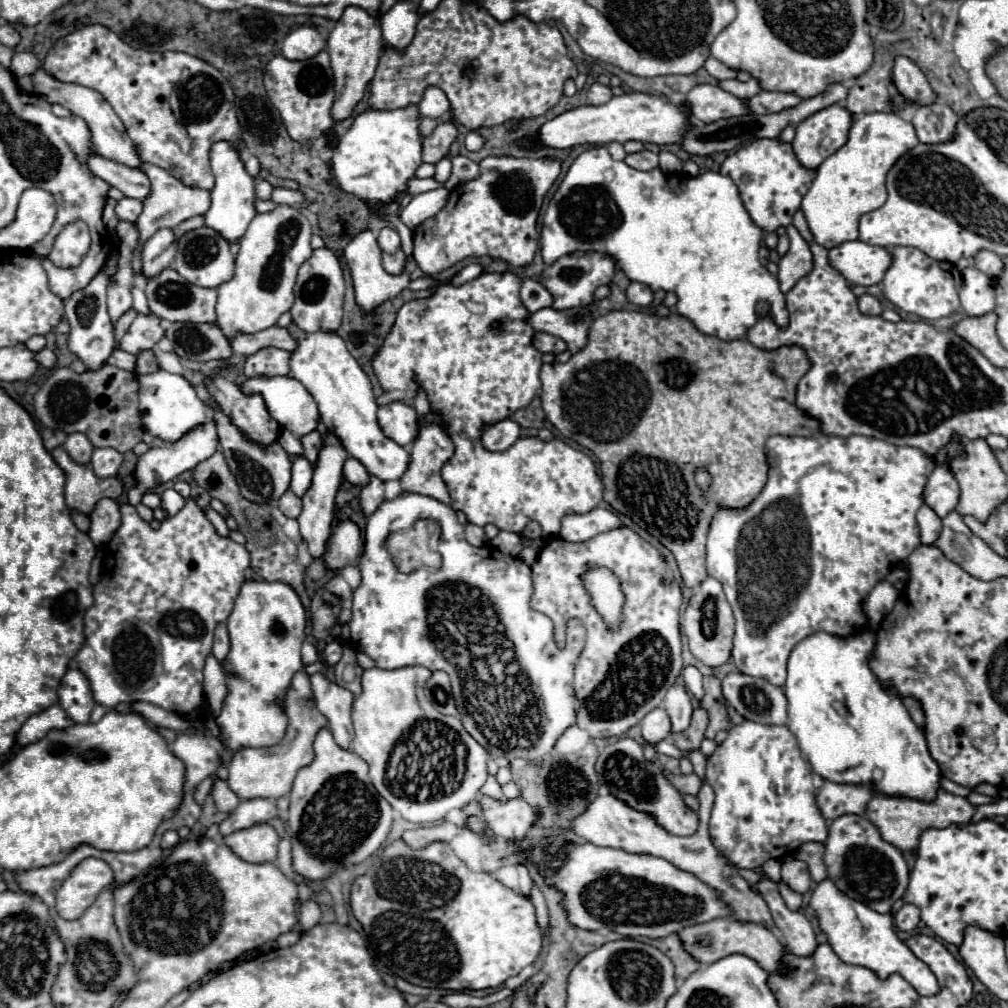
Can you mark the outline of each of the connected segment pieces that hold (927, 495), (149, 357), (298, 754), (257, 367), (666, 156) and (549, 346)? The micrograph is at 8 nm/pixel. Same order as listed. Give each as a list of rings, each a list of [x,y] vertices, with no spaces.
[[[946,464],[936,466],[924,488],[924,502],[940,518],[944,518],[948,512],[952,512],[956,508],[958,496],[960,496],[960,488],[958,488],[956,478],[948,470],[948,466]]]
[[[142,350],[142,354],[136,354],[136,366],[134,372],[138,376],[142,374],[152,374],[154,370],[158,370],[158,360],[156,354],[152,350]]]
[[[296,672],[292,678],[292,686],[282,702],[286,706],[288,714],[288,730],[280,744],[272,748],[242,748],[232,756],[232,762],[228,764],[228,786],[238,794],[242,800],[250,798],[270,798],[278,800],[286,796],[292,790],[292,782],[300,768],[308,766],[314,760],[312,742],[320,728],[328,726],[326,718],[318,712],[310,688],[310,678],[306,672]]]
[[[262,348],[258,354],[252,354],[246,358],[244,364],[244,374],[248,378],[254,376],[286,376],[290,372],[288,368],[290,352],[280,350],[280,348]]]
[[[672,152],[659,153],[659,168],[662,172],[682,172],[682,160]]]
[[[542,332],[536,334],[534,346],[538,350],[566,350],[566,342],[562,342],[560,338],[554,338],[550,334],[542,334]]]

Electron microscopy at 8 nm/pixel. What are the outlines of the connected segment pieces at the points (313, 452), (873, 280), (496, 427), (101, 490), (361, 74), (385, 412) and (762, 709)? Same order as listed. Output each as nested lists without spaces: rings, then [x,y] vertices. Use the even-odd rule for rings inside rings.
[[[312,430],[310,434],[302,436],[300,438],[302,446],[304,446],[304,456],[314,464],[318,460],[318,450],[322,448],[322,438],[320,438],[320,432],[318,430]]]
[[[862,240],[842,242],[828,252],[830,266],[838,270],[850,286],[872,286],[884,278],[892,256],[882,246],[872,246]]]
[[[506,418],[488,426],[482,434],[482,444],[486,450],[506,450],[520,438],[520,424]]]
[[[54,448],[50,454],[66,476],[64,494],[70,510],[88,516],[98,500],[120,496],[122,482],[118,478],[98,478],[90,464],[76,464],[64,448]]]
[[[348,6],[342,14],[342,18],[336,22],[334,30],[328,36],[328,54],[334,70],[334,90],[336,90],[336,100],[332,106],[332,116],[334,120],[344,120],[352,114],[352,108],[362,100],[364,90],[374,76],[374,70],[378,66],[378,58],[382,52],[384,40],[382,40],[382,28],[380,20],[370,16],[366,10]]]
[[[392,402],[378,408],[378,424],[382,432],[400,446],[408,446],[418,436],[418,414],[414,406]]]
[[[732,672],[722,680],[722,694],[746,720],[786,724],[786,696],[778,686],[764,678]]]

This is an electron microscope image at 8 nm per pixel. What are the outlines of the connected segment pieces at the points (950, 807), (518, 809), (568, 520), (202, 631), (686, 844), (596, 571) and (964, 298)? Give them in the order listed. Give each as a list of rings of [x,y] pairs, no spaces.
[[[938,788],[938,794],[932,802],[904,798],[904,796],[886,796],[876,792],[874,798],[868,802],[868,818],[872,824],[880,828],[880,834],[886,842],[896,846],[902,852],[910,852],[918,846],[918,836],[926,828],[946,828],[950,824],[968,824],[974,816],[974,806],[968,802],[968,798],[954,796],[942,788]]]
[[[480,794],[478,802],[490,830],[506,842],[520,842],[540,820],[540,810],[530,806],[524,798],[508,798],[506,802],[500,802]]]
[[[596,508],[588,514],[578,514],[578,516],[566,516],[562,520],[562,538],[568,542],[586,542],[606,530],[614,528],[624,528],[620,518],[606,510],[606,508]]]
[[[188,500],[186,506],[176,514],[176,516],[170,516],[166,518],[158,530],[154,530],[148,522],[144,522],[136,508],[130,506],[130,504],[120,504],[120,526],[118,530],[114,532],[114,536],[110,538],[108,542],[108,548],[106,548],[106,568],[110,568],[108,574],[104,574],[104,578],[94,586],[94,604],[86,610],[86,618],[84,618],[84,634],[86,634],[86,642],[84,646],[80,648],[80,652],[76,654],[76,662],[78,662],[78,668],[82,670],[82,674],[90,680],[90,686],[92,686],[92,694],[94,694],[94,700],[102,706],[108,706],[108,708],[114,708],[116,704],[120,702],[134,702],[134,700],[144,700],[144,702],[150,702],[150,704],[156,704],[164,710],[170,710],[174,714],[180,714],[180,716],[186,716],[190,714],[192,710],[196,710],[198,706],[206,708],[206,698],[204,698],[204,676],[202,676],[202,670],[204,670],[204,660],[206,656],[212,652],[212,640],[214,640],[214,628],[216,624],[224,622],[228,616],[230,616],[230,610],[234,606],[234,598],[238,596],[238,590],[240,586],[244,584],[244,572],[246,568],[250,566],[250,554],[248,550],[242,546],[242,544],[236,544],[232,542],[230,538],[226,536],[220,536],[214,526],[210,524],[210,520],[202,514],[200,506],[194,502],[194,500]]]
[[[704,784],[698,792],[698,800],[700,800],[700,828],[696,830],[696,834],[692,836],[672,836],[668,834],[664,828],[660,828],[648,814],[632,810],[630,806],[626,806],[622,800],[614,798],[612,794],[602,794],[598,798],[594,798],[594,802],[590,802],[590,806],[578,814],[578,818],[574,818],[572,822],[572,834],[576,834],[578,838],[582,838],[584,842],[592,842],[596,846],[610,846],[610,848],[622,848],[626,852],[636,852],[636,854],[652,854],[652,856],[660,856],[666,858],[668,862],[674,862],[674,866],[696,874],[702,882],[710,884],[712,888],[716,888],[724,902],[732,908],[734,918],[744,920],[744,922],[762,922],[766,920],[766,926],[772,928],[772,914],[764,902],[762,896],[754,894],[750,890],[750,886],[746,884],[744,878],[740,878],[736,874],[736,870],[718,856],[718,850],[714,848],[710,834],[708,834],[708,820],[710,820],[710,810],[714,804],[714,790]]]
[[[590,566],[586,574],[582,574],[582,582],[586,592],[590,594],[590,604],[594,606],[594,610],[598,610],[610,630],[618,630],[618,626],[622,624],[624,606],[624,594],[618,576],[604,566]]]
[[[976,268],[962,270],[962,290],[960,290],[960,302],[966,316],[984,316],[994,310],[996,306],[996,294],[994,294],[994,282],[984,272]]]

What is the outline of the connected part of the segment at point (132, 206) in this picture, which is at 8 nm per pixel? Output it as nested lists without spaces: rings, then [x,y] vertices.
[[[122,198],[116,202],[116,216],[120,220],[128,220],[128,222],[136,222],[138,214],[142,212],[142,204],[134,198]]]

